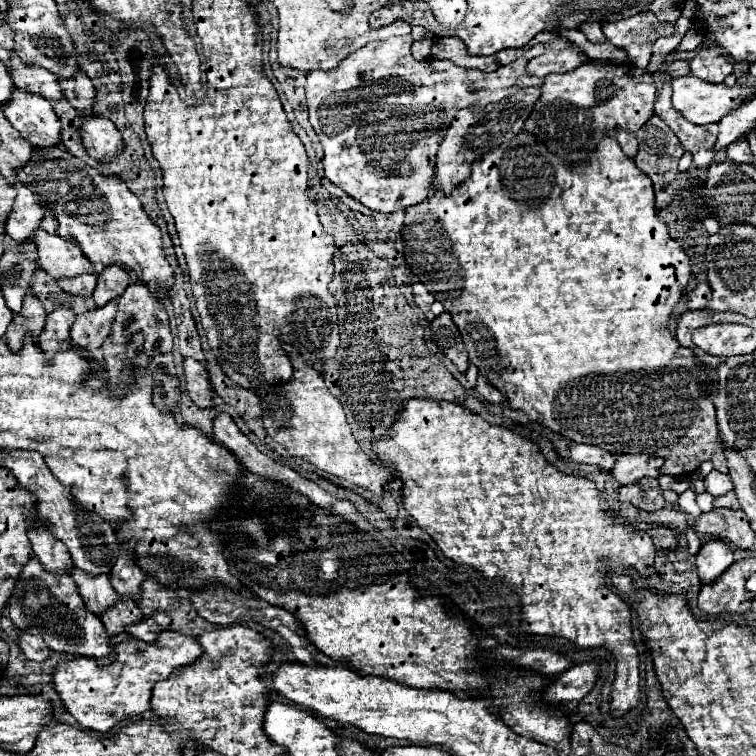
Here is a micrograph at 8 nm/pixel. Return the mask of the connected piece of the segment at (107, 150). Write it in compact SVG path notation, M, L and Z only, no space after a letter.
M88 115L82 119L82 143L90 157L100 163L114 161L124 151L122 133L114 127L114 123L100 115Z

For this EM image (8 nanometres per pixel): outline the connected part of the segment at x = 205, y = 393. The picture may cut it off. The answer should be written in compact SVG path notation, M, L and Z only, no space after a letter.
M186 359L184 371L186 371L186 385L188 385L186 389L188 389L188 395L192 397L192 401L198 407L212 407L214 391L212 391L210 377L208 377L204 363L200 363L196 359Z

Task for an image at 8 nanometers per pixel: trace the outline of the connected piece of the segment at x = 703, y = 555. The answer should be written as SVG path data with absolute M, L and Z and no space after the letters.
M722 539L706 541L696 555L696 567L698 567L698 575L700 575L702 583L712 583L732 563L734 563L732 549Z

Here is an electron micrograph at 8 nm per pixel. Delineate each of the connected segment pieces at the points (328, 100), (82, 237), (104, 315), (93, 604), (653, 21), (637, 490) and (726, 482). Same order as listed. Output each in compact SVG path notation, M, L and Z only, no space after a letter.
M410 35L390 37L386 41L372 41L348 55L334 71L312 71L306 81L310 123L324 147L322 163L326 179L378 213L408 209L424 201L430 191L434 191L432 179L436 153L442 139L446 137L446 127L450 127L450 123L454 121L454 115L450 115L452 111L496 103L510 97L512 89L526 87L526 83L544 83L544 79L534 79L526 75L526 63L532 57L540 55L540 45L528 49L524 57L496 69L494 73L464 69L450 61L440 61L432 57L426 61L416 61L410 53L410 47Z
M64 145L56 149L34 149L32 161L18 171L20 181L28 179L28 187L34 191L42 207L54 211L58 221L58 235L76 241L82 253L94 265L118 265L132 271L140 283L146 283L154 295L164 293L174 285L170 263L162 251L160 229L150 221L140 199L130 193L124 181L118 177L100 175L78 157L70 155Z
M108 303L102 309L92 309L76 317L72 325L72 343L86 351L96 351L106 335L110 335L110 325L114 323L114 315L118 313L116 303Z
M74 567L72 579L80 589L78 593L82 593L86 609L94 615L98 615L98 611L106 611L106 607L112 607L114 601L118 601L118 593L112 589L108 575L90 577Z
M646 11L646 13L638 13L630 19L604 23L602 31L612 45L628 51L631 63L638 68L645 69L650 62L654 41L660 37L674 35L676 27L674 27L674 23L658 21L658 17L654 13Z
M650 477L620 487L620 501L630 501L634 507L644 511L658 511L664 507L662 489L658 481Z
M712 471L712 473L708 473L708 475L704 477L704 487L706 487L706 491L708 491L710 495L714 495L714 497L720 497L720 495L732 491L732 489L734 489L732 485L734 485L734 483L732 483L730 475L724 475L724 473L720 473L720 471Z

